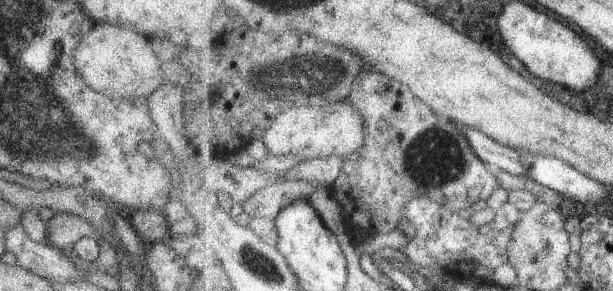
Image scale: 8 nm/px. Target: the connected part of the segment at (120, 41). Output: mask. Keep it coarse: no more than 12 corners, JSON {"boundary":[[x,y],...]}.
{"boundary":[[94,23],[73,49],[81,79],[144,97],[168,68],[145,37]]}

